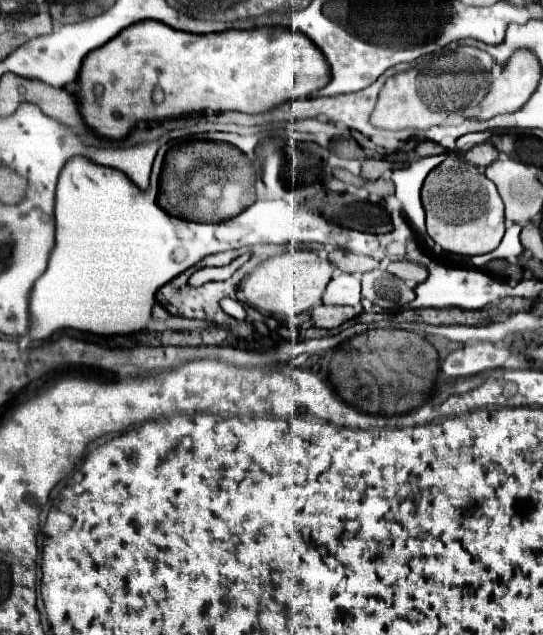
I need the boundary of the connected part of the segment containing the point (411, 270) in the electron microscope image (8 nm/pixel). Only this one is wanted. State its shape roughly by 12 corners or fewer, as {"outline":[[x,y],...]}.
{"outline":[[408,260],[390,262],[386,270],[394,276],[420,284],[428,278],[428,270]]}

